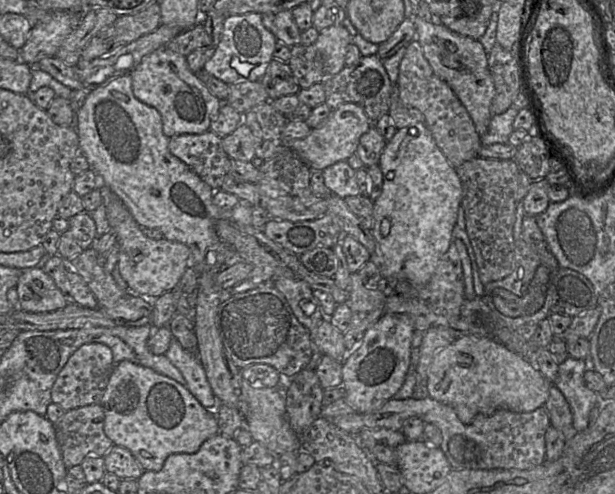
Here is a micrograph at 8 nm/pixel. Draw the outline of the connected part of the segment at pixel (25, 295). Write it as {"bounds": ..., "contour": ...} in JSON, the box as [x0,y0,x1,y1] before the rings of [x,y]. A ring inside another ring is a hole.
{"bounds":[16,268,70,313],"contour":[[[42,268],[22,271],[16,286],[18,309],[30,313],[49,313],[64,308],[70,301]]]}

